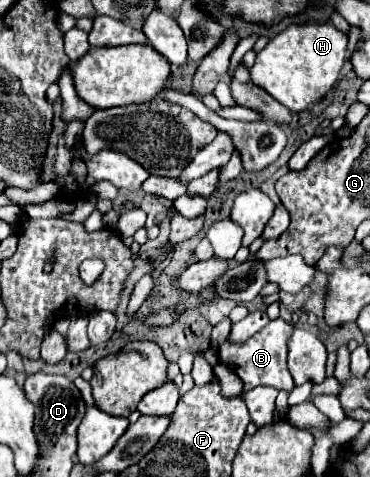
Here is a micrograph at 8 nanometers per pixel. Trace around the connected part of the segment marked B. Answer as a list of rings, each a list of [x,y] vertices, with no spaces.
[[[282,317],[270,321],[270,325],[266,325],[262,331],[258,331],[254,337],[250,337],[248,341],[244,341],[242,345],[234,345],[230,341],[222,343],[218,347],[218,361],[224,363],[226,367],[230,367],[242,381],[244,381],[244,389],[254,389],[258,385],[270,385],[274,389],[286,389],[292,391],[294,381],[288,373],[286,367],[286,345],[290,341],[290,333],[294,331],[294,325],[284,321]]]

